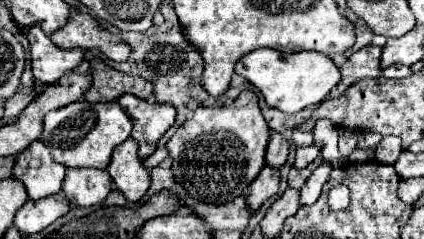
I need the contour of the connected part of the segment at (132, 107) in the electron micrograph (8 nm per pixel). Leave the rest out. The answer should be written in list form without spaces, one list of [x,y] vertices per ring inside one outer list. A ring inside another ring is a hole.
[[[135,95],[119,97],[119,105],[133,121],[131,137],[139,143],[139,157],[149,157],[161,135],[175,123],[175,109],[171,105],[159,105],[143,101]]]

